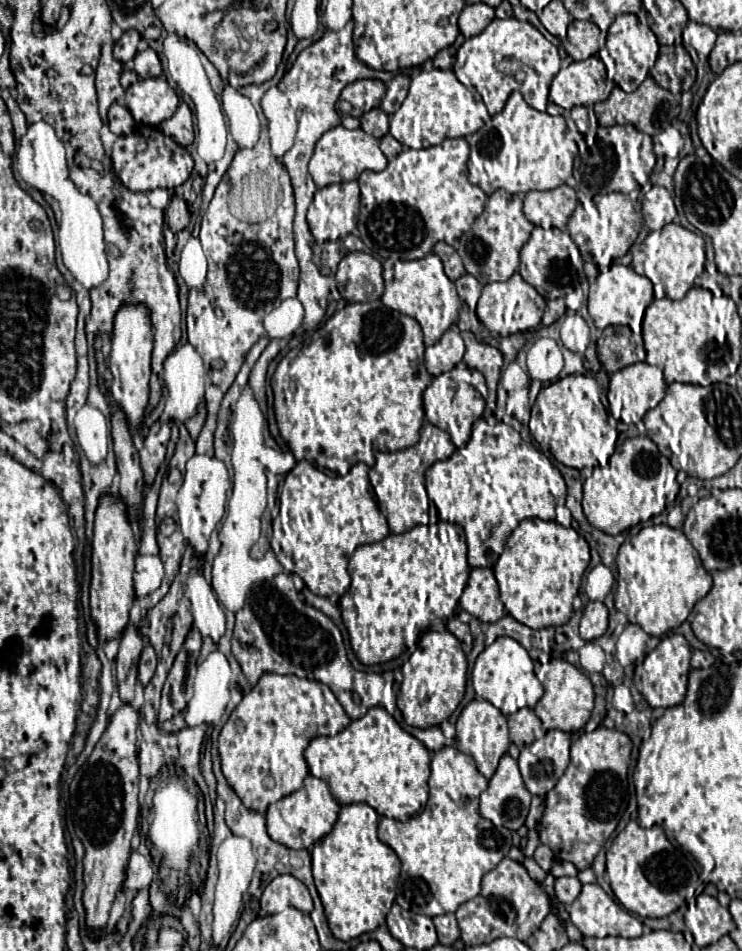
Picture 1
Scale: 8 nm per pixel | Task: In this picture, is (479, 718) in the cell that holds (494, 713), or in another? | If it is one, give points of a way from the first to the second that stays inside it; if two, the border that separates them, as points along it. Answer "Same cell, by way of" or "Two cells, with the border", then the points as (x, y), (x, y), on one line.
Same cell, by way of (484, 712)

